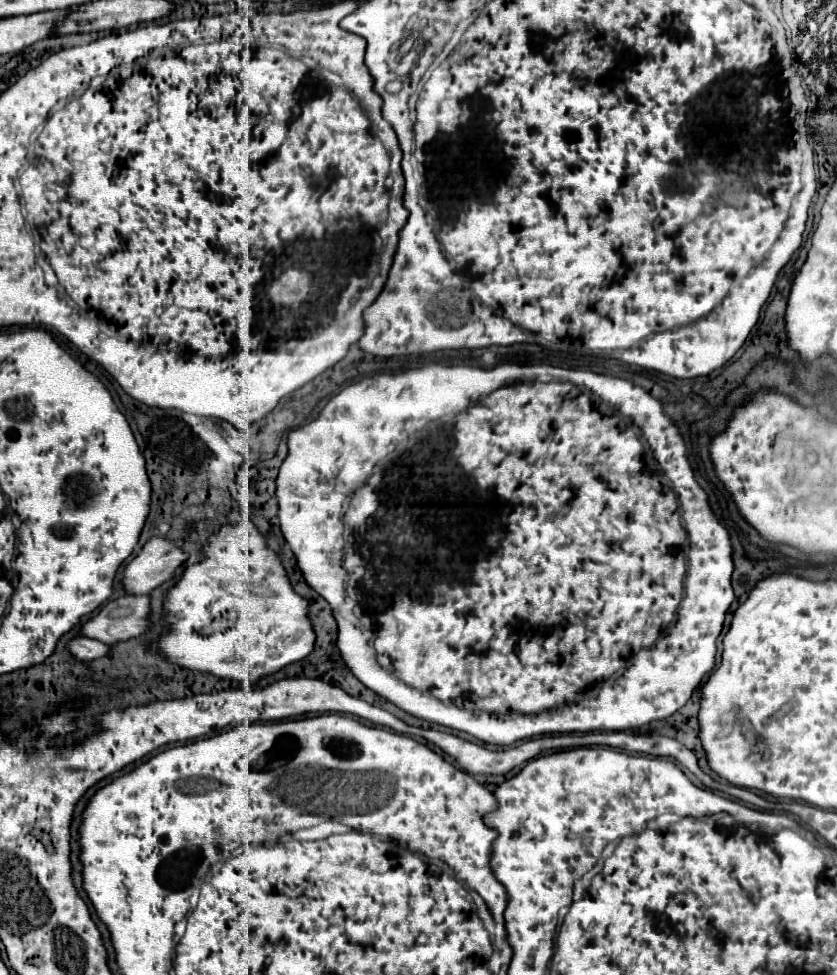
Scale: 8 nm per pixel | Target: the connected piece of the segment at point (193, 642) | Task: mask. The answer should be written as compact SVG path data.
M248 517L234 527L222 527L210 537L210 545L204 547L204 553L206 559L186 567L180 581L166 595L164 609L168 611L166 621L170 623L170 631L160 637L156 645L166 659L186 669L208 671L224 679L254 685L262 675L276 673L314 651L314 633L306 617L308 603L294 593L276 553L266 547L266 539Z

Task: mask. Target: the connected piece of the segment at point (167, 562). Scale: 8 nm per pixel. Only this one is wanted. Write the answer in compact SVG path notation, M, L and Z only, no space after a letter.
M152 537L140 555L136 555L124 571L124 587L134 595L148 595L162 583L170 581L178 567L190 561L190 555L176 543Z

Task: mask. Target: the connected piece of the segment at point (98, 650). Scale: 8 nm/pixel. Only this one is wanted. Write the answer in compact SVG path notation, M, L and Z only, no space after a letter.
M80 637L80 639L72 639L68 643L68 649L70 653L76 657L76 659L82 659L82 661L94 661L94 659L102 659L110 653L110 645L106 643L100 643L96 639L88 639L88 637Z

